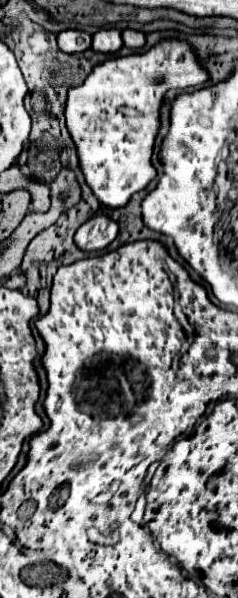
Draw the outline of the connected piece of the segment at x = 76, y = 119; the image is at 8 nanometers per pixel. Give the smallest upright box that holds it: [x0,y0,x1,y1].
[65,38,209,208]

